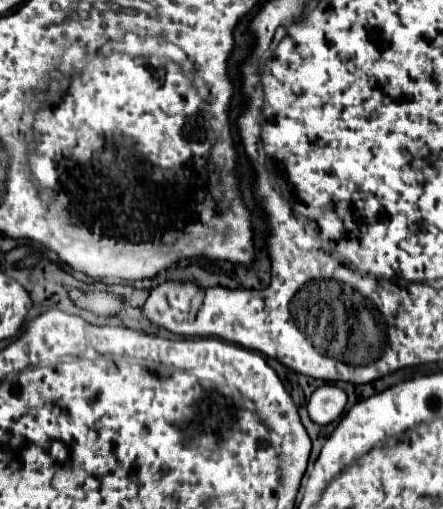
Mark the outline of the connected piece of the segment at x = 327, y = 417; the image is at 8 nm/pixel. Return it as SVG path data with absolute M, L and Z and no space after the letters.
M325 384L313 392L307 410L315 424L325 426L335 422L343 414L345 404L347 404L347 394L337 386Z

